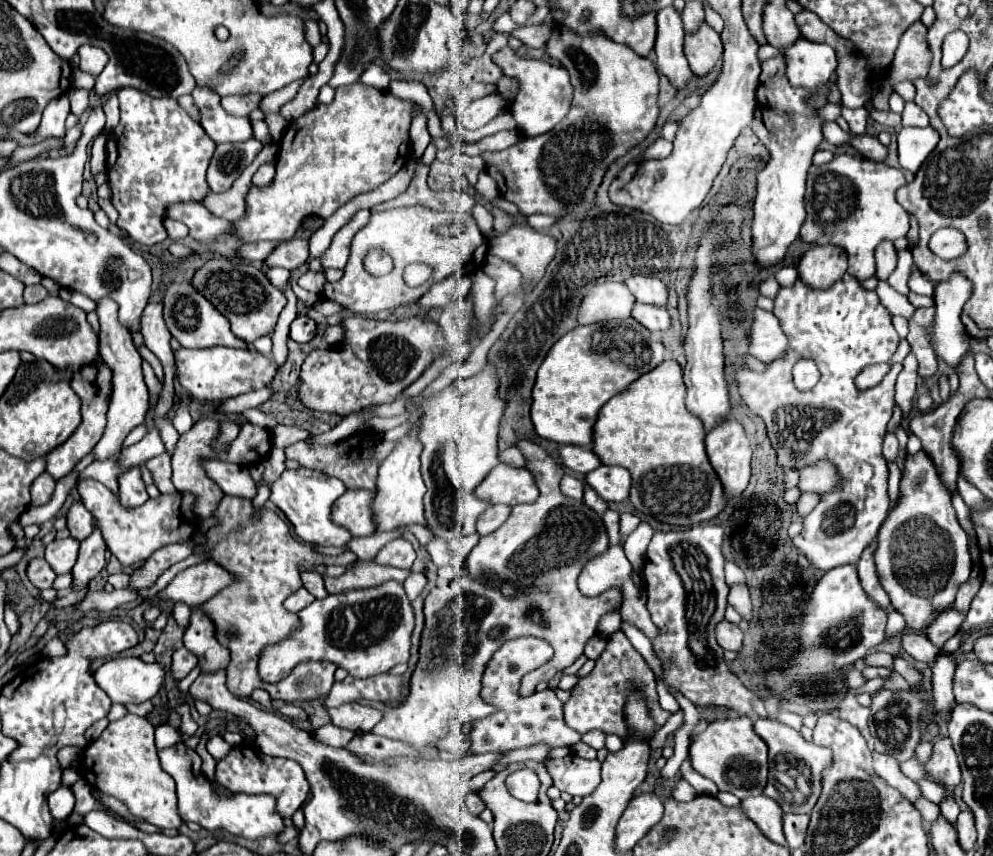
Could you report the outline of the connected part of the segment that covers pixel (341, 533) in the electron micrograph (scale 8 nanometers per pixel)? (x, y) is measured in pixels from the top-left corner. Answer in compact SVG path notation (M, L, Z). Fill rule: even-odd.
M300 468L300 470L286 470L272 484L270 500L284 512L284 516L294 526L294 532L302 542L306 542L310 546L314 546L314 544L318 544L318 546L346 546L354 536L344 526L338 526L330 516L334 502L344 492L346 492L346 486L342 484L342 480L326 476L320 470Z

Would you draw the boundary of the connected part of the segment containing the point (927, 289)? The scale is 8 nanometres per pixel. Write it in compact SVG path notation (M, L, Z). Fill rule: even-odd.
M914 266L914 270L912 271L912 276L910 277L908 285L911 292L933 296L933 284L924 277L923 273L917 266Z

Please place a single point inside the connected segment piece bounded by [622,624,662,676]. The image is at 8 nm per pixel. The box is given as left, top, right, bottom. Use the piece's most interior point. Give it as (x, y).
(639, 641)

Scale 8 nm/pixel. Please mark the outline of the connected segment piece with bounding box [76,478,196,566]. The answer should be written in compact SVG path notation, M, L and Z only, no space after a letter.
M88 478L80 480L76 490L82 498L82 504L96 518L96 522L102 530L102 536L106 538L108 550L120 560L122 566L142 564L156 550L194 538L196 528L194 528L190 516L186 514L186 506L188 506L188 510L194 510L194 506L196 506L194 494L178 492L178 490L174 494L160 494L158 498L150 498L146 504L142 504L138 508L138 514L132 514L130 510L120 506L118 498L106 486L102 486L96 480L88 480Z

